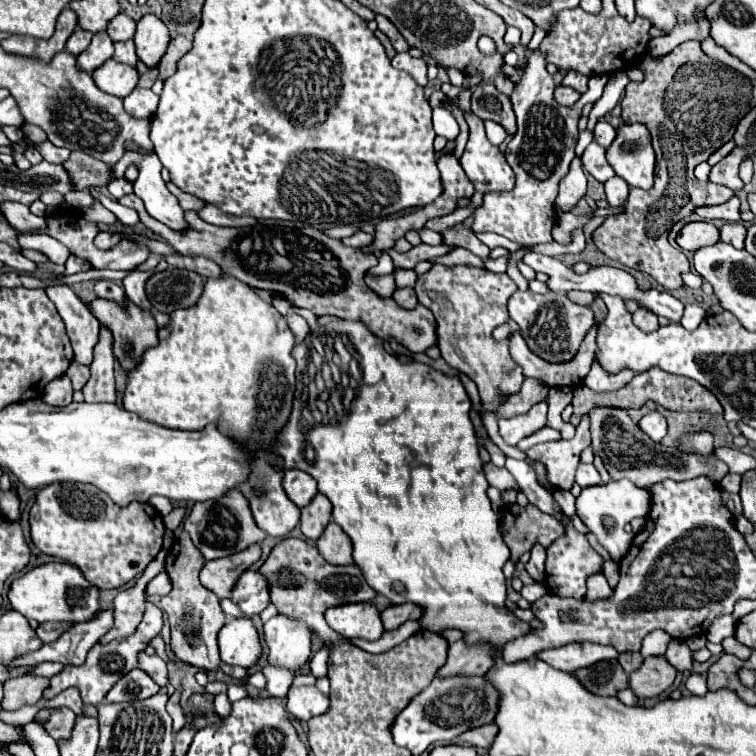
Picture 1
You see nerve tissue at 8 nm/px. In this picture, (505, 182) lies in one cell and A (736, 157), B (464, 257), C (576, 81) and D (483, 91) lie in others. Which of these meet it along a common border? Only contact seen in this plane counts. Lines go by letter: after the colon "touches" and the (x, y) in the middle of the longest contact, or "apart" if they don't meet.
A: apart
B: apart
C: apart
D: touches (477, 116)

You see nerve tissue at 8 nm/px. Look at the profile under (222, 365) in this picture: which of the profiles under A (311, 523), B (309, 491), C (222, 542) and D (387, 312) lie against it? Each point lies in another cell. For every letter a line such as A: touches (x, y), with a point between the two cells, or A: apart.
A: touches (300, 516)
B: touches (286, 493)
C: touches (250, 511)
D: touches (239, 280)

